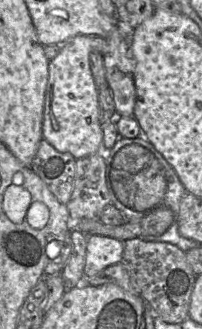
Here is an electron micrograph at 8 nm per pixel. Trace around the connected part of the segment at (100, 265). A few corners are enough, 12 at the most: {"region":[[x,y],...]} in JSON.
{"region":[[88,235],[84,277],[120,263],[124,241]]}

